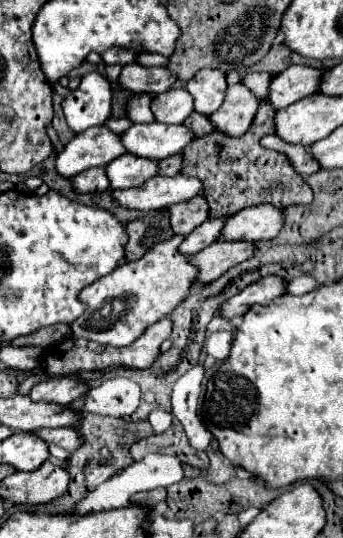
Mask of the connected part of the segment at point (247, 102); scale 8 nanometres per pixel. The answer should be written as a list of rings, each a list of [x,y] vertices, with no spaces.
[[[235,84],[229,86],[223,106],[217,112],[213,112],[209,118],[213,120],[217,130],[229,136],[243,136],[249,130],[253,116],[257,114],[257,108],[259,108],[259,98],[253,96],[253,92],[245,88],[245,84]]]

